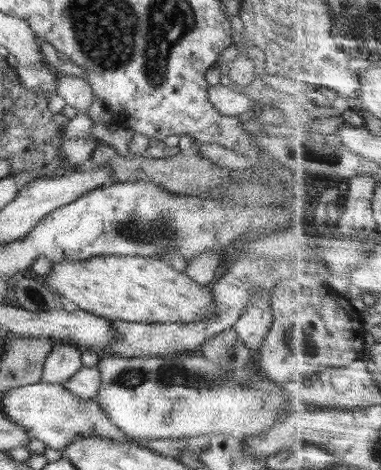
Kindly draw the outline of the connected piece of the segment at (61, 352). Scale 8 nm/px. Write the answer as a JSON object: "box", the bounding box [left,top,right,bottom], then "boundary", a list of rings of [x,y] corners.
{"box":[42,342,82,385],"boundary":[[[54,342],[44,362],[42,381],[56,385],[68,381],[82,367],[82,360],[75,345]]]}

